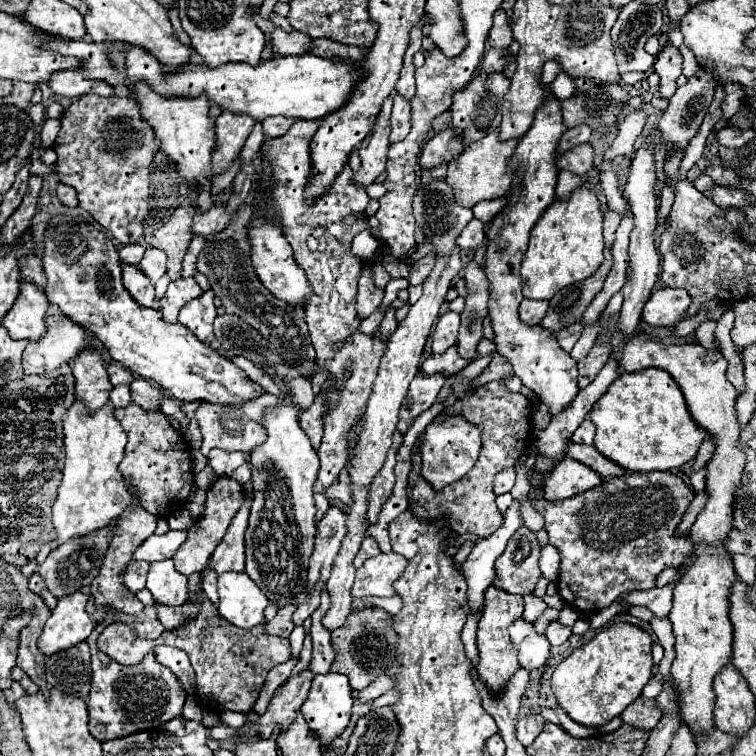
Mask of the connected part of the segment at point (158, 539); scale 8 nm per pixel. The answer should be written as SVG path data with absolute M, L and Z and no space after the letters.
M168 530L166 534L158 536L152 534L134 554L134 560L146 560L146 562L158 562L174 558L178 548L186 542L186 530Z

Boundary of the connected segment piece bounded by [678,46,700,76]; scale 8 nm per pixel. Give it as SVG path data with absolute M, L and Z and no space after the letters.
M680 46L678 50L680 50L680 54L684 56L684 76L694 76L696 70L700 68L700 64L698 64L696 58L694 58L694 54L692 54L686 46Z

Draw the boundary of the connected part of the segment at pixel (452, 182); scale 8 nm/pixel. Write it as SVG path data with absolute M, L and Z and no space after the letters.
M490 132L482 142L474 142L462 150L458 160L450 162L446 182L454 192L454 200L464 208L474 208L482 200L496 200L508 194L508 186L512 182L512 172L508 170L508 162L516 152L518 142L498 142L498 132Z

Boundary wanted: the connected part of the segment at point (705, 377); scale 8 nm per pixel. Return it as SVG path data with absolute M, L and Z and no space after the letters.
M636 336L630 340L620 358L620 366L626 372L638 372L644 368L666 370L682 388L686 406L694 422L714 436L714 454L706 464L706 492L708 500L688 536L694 542L690 562L682 568L682 578L674 588L674 606L670 610L672 632L676 636L676 660L672 664L672 676L676 682L676 694L680 700L682 718L692 732L708 732L714 728L714 692L712 680L732 656L732 626L730 626L730 592L736 580L732 558L724 548L728 534L732 532L732 508L736 490L740 488L740 476L746 466L746 454L738 446L740 422L736 420L736 396L738 392L726 378L728 360L720 350L704 348L702 344L660 344L648 336Z

